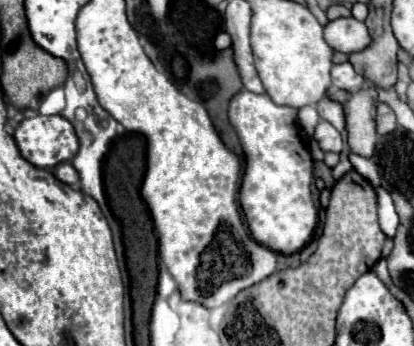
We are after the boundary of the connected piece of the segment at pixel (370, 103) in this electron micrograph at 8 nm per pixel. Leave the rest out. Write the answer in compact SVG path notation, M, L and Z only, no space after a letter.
M364 88L360 94L352 94L344 104L348 114L348 146L354 154L372 158L378 134L376 134L376 88Z

